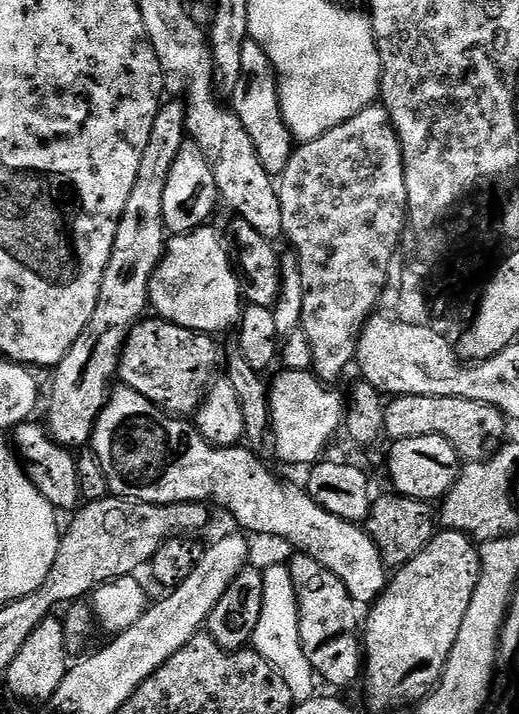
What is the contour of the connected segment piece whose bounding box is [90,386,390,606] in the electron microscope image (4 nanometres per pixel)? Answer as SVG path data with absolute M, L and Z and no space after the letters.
M116 386L109 392L108 401L92 431L90 448L96 453L102 474L106 476L109 493L113 496L147 504L217 504L245 528L241 528L245 533L278 535L288 539L297 553L314 558L314 562L322 562L322 566L326 566L326 570L335 574L342 581L342 586L350 590L360 606L375 604L388 586L390 570L385 566L378 546L361 525L338 518L330 514L330 510L322 510L322 506L318 506L318 502L314 502L303 487L284 488L283 482L276 480L275 474L260 461L261 457L251 448L215 448L210 442L206 442L206 438L202 438L195 423L164 411L150 402L150 398L142 398L142 394L138 394L133 388Z

